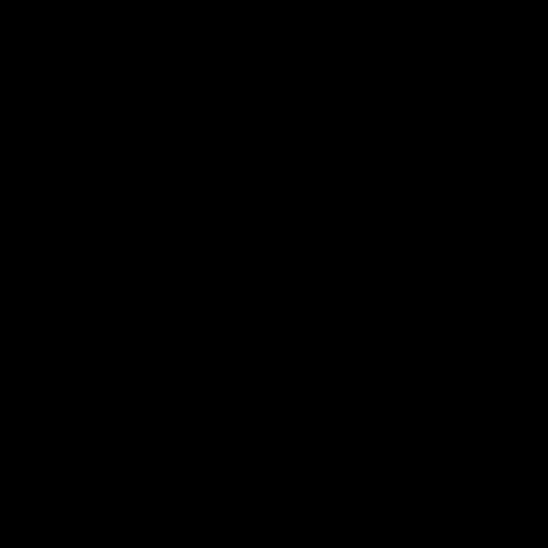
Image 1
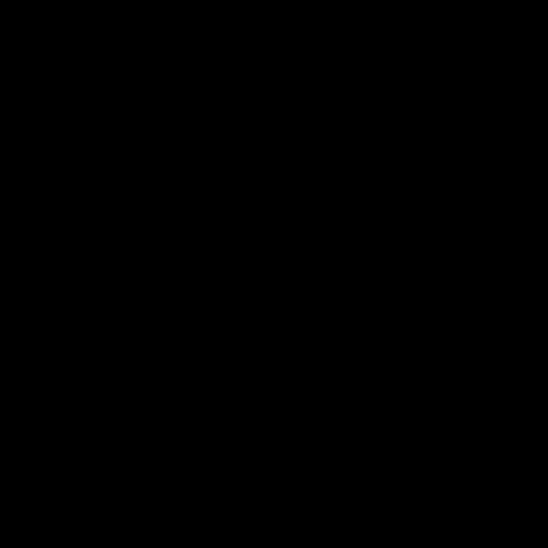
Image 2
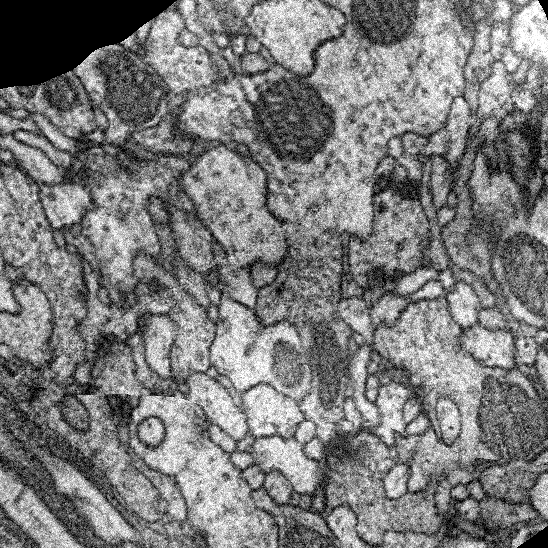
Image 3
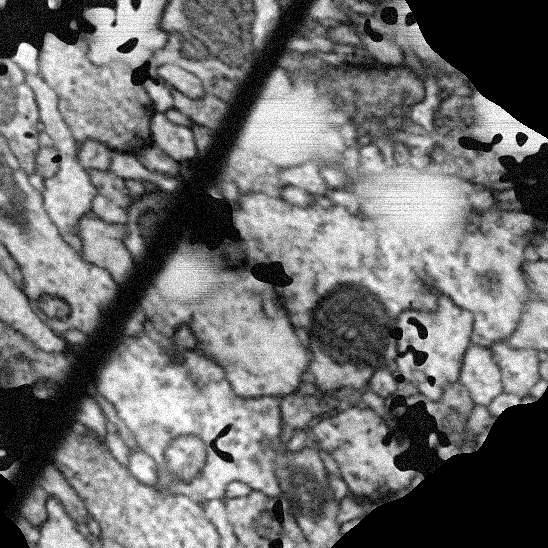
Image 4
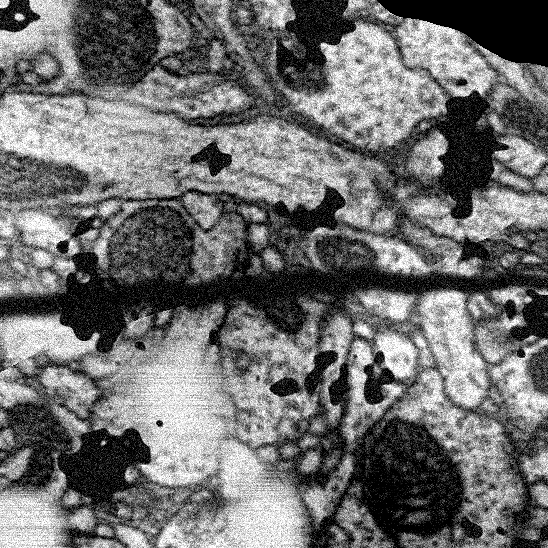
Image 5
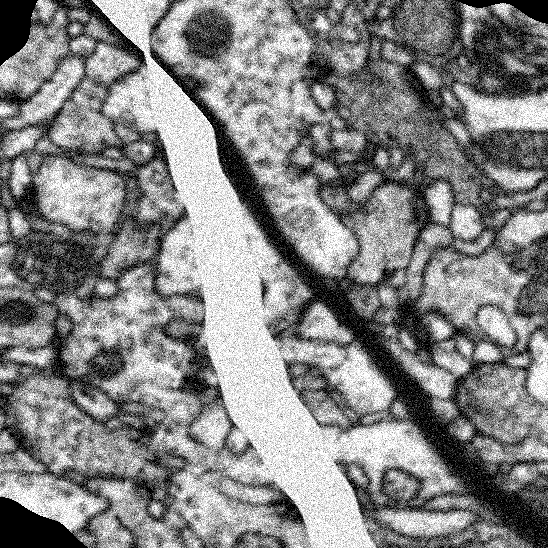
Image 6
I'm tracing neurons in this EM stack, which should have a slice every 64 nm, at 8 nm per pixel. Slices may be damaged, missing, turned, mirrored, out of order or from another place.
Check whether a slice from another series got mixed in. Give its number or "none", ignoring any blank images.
5

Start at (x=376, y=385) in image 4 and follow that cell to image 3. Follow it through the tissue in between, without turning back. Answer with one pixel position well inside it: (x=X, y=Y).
(x=251, y=63)

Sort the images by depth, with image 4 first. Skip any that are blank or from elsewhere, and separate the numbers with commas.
4, 6, 3

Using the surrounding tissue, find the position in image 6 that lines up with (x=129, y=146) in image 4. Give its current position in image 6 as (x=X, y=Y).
(x=455, y=399)

